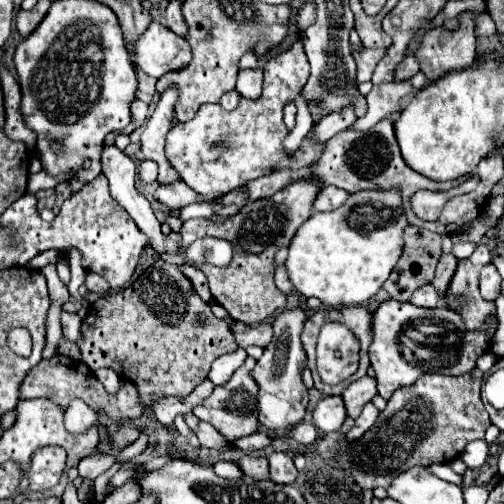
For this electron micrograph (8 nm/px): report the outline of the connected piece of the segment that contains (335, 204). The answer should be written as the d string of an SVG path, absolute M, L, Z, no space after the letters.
M324 186L324 188L316 194L314 210L316 210L316 212L330 212L330 210L334 210L334 208L340 208L346 198L348 198L348 192L344 192L342 188Z

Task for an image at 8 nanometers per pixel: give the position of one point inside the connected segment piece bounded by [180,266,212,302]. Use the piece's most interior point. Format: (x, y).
(198, 280)

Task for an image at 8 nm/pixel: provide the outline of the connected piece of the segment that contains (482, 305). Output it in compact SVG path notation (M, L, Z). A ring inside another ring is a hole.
M478 244L468 260L460 260L458 270L448 286L444 304L450 310L458 310L468 330L482 328L486 318L496 310L494 302L486 302L478 292L480 268L490 262L490 250L486 244Z

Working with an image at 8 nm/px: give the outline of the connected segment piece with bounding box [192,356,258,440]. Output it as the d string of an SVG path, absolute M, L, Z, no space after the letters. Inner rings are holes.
M247 356L244 366L236 370L236 374L232 376L232 380L228 380L228 384L222 384L222 386L216 386L214 392L200 404L196 406L192 412L204 420L204 422L210 422L214 424L228 440L236 440L236 438L244 438L244 436L250 436L254 432L258 432L258 384L254 382L252 378L252 368L254 368L256 360Z

